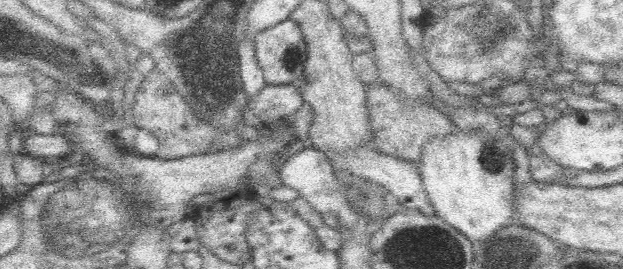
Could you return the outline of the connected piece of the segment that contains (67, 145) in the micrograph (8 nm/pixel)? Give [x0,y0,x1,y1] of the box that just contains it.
[23,133,74,160]

